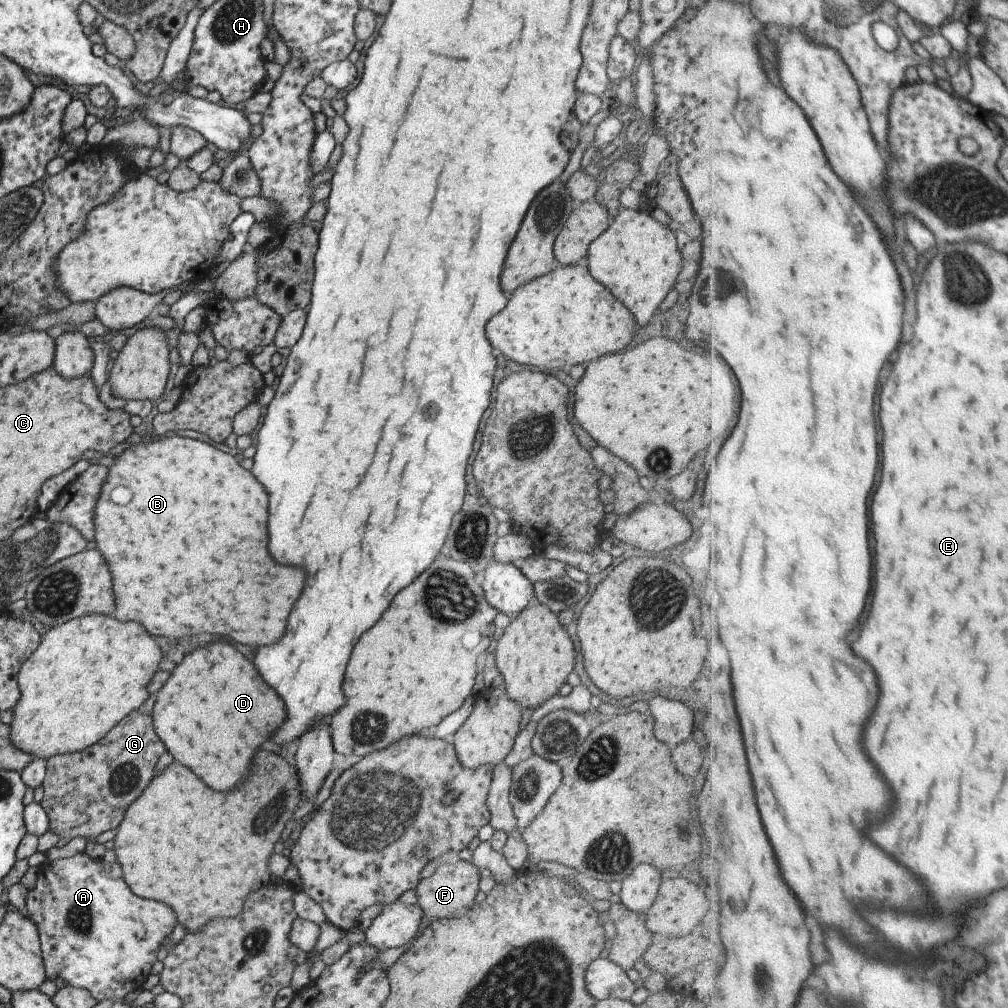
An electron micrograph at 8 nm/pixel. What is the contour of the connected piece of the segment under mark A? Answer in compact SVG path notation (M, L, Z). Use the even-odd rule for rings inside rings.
M85 853L41 863L33 890L26 894L25 910L38 933L45 980L61 978L69 986L87 990L96 1002L123 1000L130 990L140 990L155 962L159 945L176 926L175 914L167 904L143 900L131 893L118 863L106 863Z

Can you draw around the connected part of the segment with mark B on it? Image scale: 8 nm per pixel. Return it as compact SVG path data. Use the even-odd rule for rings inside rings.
M159 436L153 440L149 437L141 439L142 442L133 444L125 448L119 456L115 456L113 464L109 466L107 472L107 482L101 484L101 492L97 496L95 508L93 508L93 526L95 526L95 548L103 556L109 572L111 572L111 588L113 588L113 598L115 598L115 610L113 618L119 622L137 622L143 626L143 630L151 636L167 636L167 638L179 638L187 634L213 634L213 636L225 636L237 644L249 642L249 646L263 646L269 642L279 640L279 636L285 630L285 618L287 612L291 610L291 604L297 600L301 586L303 586L303 572L299 568L287 568L287 566L277 566L269 556L267 556L267 532L265 532L265 518L267 518L267 494L265 490L257 484L257 480L243 470L235 458L221 450L217 450L205 442L180 438L178 436ZM121 486L125 492L129 492L129 500L125 504L117 504L111 498L113 488Z

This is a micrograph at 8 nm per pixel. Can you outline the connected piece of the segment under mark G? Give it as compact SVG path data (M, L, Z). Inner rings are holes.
M133 710L91 747L45 760L43 798L38 804L47 814L47 831L59 839L81 836L89 840L119 827L127 806L139 798L155 776L155 764L165 750L151 722L151 716Z

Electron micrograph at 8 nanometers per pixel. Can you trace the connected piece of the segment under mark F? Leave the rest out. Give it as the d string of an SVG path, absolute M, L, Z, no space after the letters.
M454 856L448 857L443 864L439 864L431 876L423 878L415 888L417 894L417 906L423 912L423 918L429 922L441 918L457 918L471 910L474 897L478 892L480 875L472 863L460 860Z

